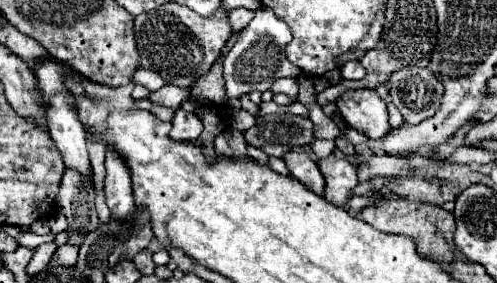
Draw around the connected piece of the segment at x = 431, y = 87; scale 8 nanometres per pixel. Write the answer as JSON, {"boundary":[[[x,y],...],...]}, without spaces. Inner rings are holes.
{"boundary":[[[401,68],[387,80],[391,102],[399,108],[407,124],[431,118],[443,96],[443,86],[429,68]]]}

